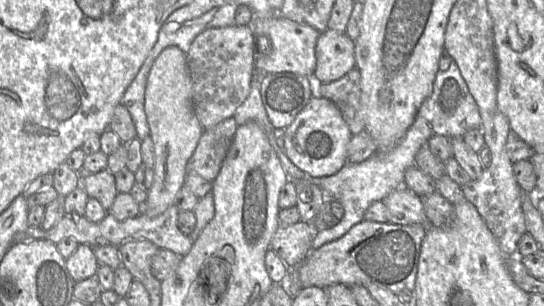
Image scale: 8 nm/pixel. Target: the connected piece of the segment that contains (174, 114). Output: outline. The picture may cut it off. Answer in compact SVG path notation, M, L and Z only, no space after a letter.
M177 46L165 48L155 59L147 78L144 109L154 145L154 178L141 212L153 218L174 204L185 182L187 162L204 131L193 108L186 54Z

